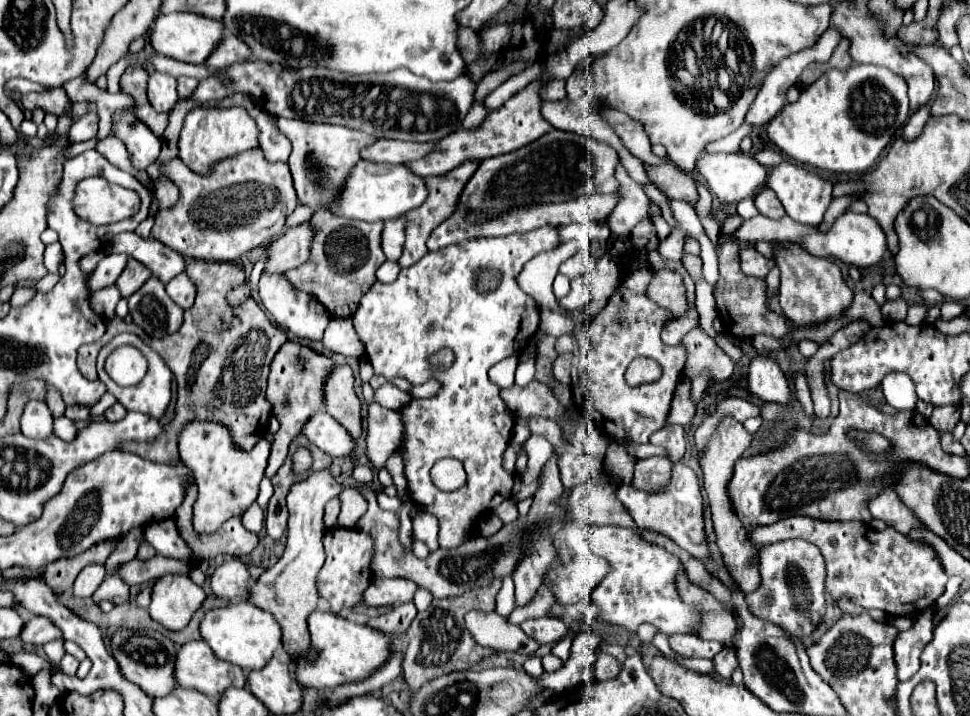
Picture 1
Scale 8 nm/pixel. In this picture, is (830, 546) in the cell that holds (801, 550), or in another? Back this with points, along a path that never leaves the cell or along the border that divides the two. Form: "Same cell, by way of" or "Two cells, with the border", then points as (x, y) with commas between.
Two cells, with the border (781, 542), (787, 541), (787, 539), (803, 538), (814, 543), (820, 549), (820, 554), (824, 557), (824, 562), (826, 563), (826, 593)

